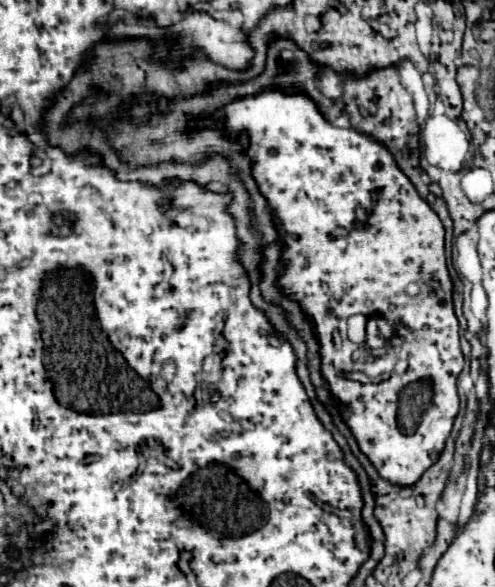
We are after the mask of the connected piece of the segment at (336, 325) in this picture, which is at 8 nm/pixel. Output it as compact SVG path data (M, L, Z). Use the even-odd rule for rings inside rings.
M276 85L274 89L264 89L256 95L238 97L216 113L188 117L184 125L186 133L202 129L224 131L228 139L248 135L246 155L250 157L252 177L274 213L278 243L282 247L280 257L284 271L278 277L278 287L290 301L298 303L310 319L320 351L328 351L328 347L332 347L336 331L344 339L344 319L350 315L380 311L392 323L402 325L400 339L394 349L400 359L408 361L406 373L388 375L388 379L380 379L378 385L366 385L360 381L352 383L348 377L332 379L332 387L328 389L332 397L344 405L340 407L344 423L354 433L360 451L378 469L378 475L392 485L414 485L440 457L460 407L456 379L464 367L464 357L458 339L458 319L452 307L452 279L446 267L442 221L418 195L400 167L396 167L396 161L384 143L376 143L372 135L364 135L354 127L340 129L330 125L318 103L306 93L286 93ZM336 227L342 227L348 233L334 235ZM410 281L416 281L422 287L422 293L412 301L404 295L404 287Z

